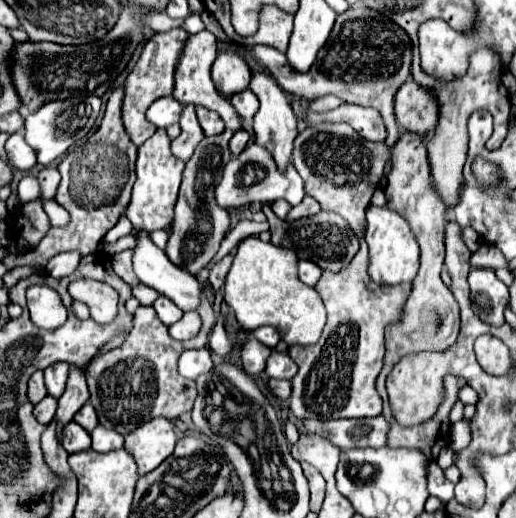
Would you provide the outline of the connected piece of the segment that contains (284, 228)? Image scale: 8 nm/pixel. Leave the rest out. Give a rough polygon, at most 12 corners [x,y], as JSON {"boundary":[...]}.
{"boundary":[[263,205],[271,243],[321,269],[343,269],[359,249],[333,211],[295,223]]}

